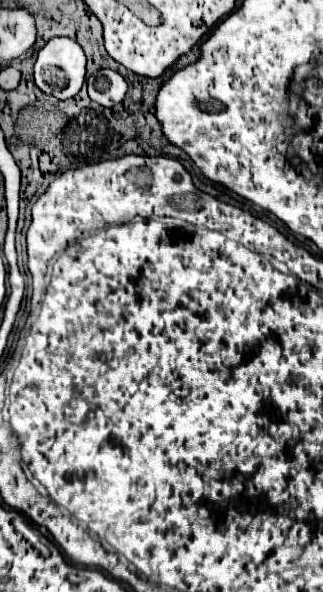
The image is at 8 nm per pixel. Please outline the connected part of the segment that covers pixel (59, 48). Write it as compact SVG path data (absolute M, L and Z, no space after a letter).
M51 38L37 54L35 86L57 100L73 98L85 80L87 58L71 38Z

